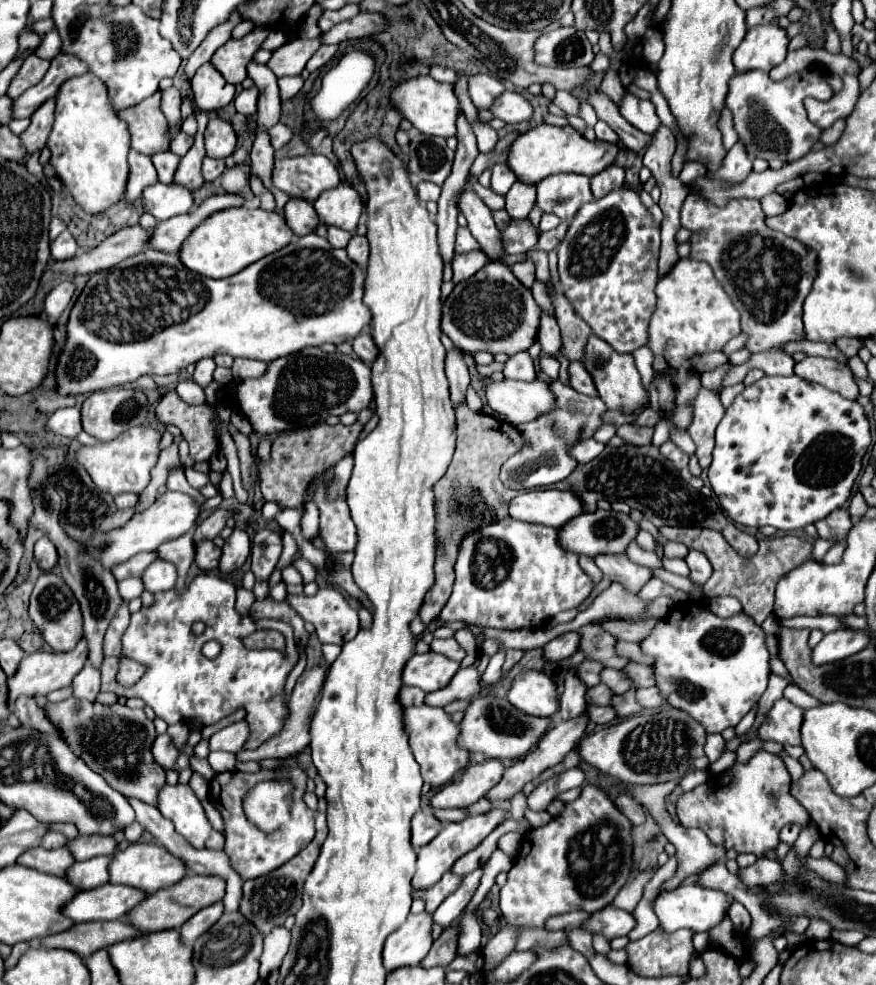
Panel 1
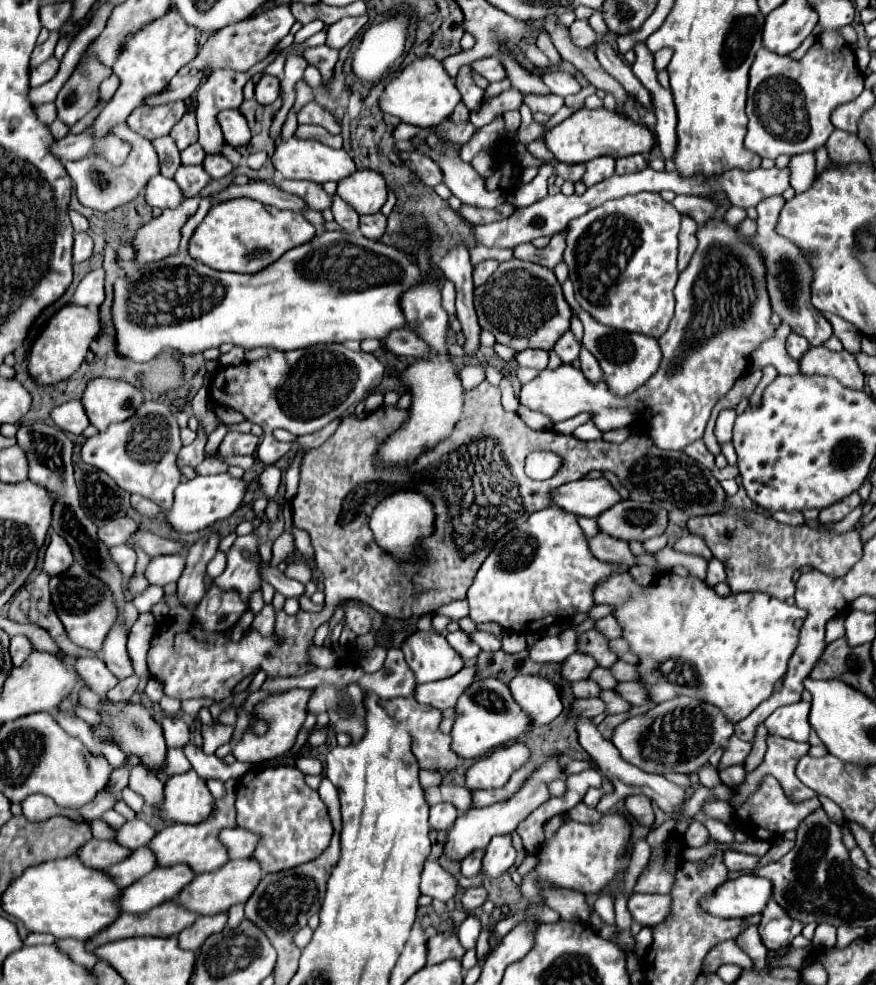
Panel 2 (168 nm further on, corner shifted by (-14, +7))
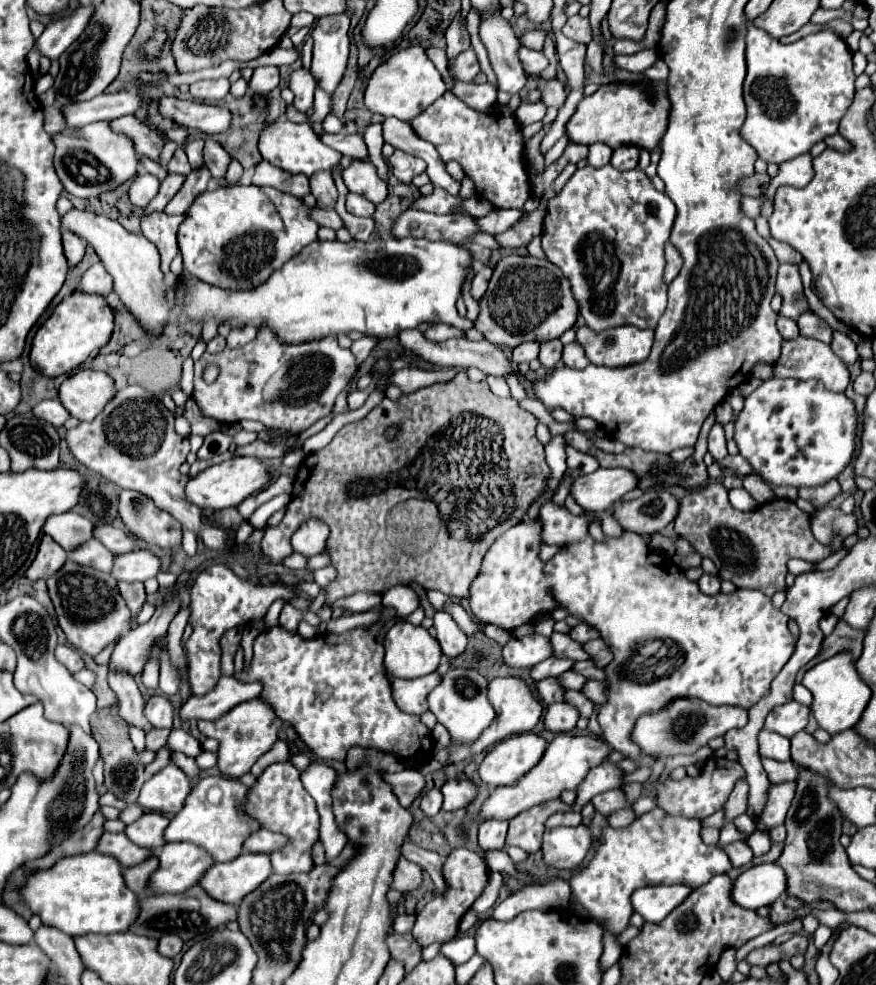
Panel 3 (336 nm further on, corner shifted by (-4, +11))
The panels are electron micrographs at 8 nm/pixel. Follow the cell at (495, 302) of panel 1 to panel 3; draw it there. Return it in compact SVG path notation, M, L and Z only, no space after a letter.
M512 254L496 264L474 328L484 336L484 340L496 346L516 348L522 342L560 338L576 324L578 314L580 306L572 294L570 282L558 266L544 258Z

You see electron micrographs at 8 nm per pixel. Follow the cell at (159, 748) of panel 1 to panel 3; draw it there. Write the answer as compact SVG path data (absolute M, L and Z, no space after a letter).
M152 696L146 702L144 716L150 720L154 728L172 728L174 720L174 708L166 696Z

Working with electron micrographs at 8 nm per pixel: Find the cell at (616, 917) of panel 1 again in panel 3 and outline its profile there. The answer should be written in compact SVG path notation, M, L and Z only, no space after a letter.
M646 886L632 894L632 906L646 922L658 924L680 906L690 892L690 886Z

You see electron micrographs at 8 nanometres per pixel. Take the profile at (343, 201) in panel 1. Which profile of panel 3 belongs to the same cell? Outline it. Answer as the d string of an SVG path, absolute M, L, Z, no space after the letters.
M354 160L342 172L342 176L344 176L344 182L350 192L358 192L358 194L366 196L372 204L380 204L388 194L386 182L376 174L376 166L372 162Z

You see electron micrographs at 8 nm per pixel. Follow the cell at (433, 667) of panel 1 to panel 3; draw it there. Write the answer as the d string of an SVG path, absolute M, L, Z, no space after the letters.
M396 622L384 636L384 668L398 678L418 678L438 668L442 650L422 626Z

